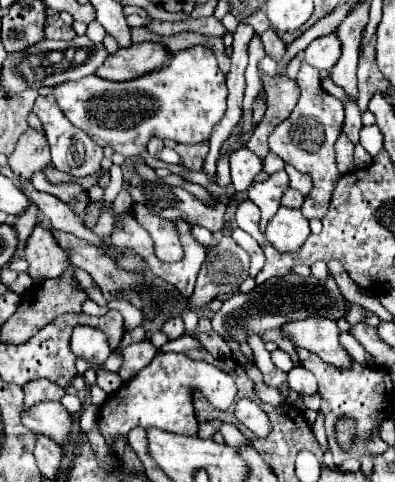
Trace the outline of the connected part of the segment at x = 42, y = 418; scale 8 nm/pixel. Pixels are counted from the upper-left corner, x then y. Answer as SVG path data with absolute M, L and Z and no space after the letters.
M42 401L22 411L22 423L34 433L44 433L56 443L64 443L70 437L72 417L60 401Z

